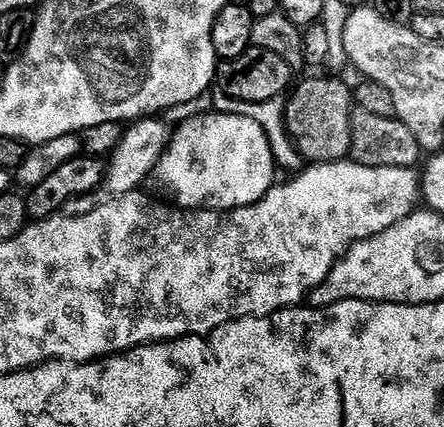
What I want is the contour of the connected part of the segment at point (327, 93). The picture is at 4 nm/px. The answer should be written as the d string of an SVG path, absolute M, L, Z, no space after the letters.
M309 78L299 82L297 91L295 86L285 103L285 130L297 154L309 164L346 161L350 157L354 95L345 91L337 78Z

